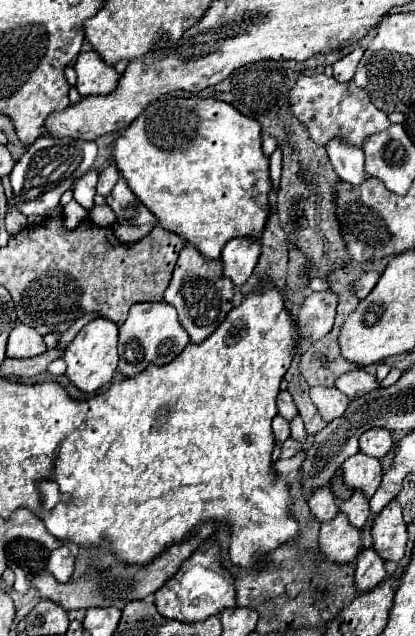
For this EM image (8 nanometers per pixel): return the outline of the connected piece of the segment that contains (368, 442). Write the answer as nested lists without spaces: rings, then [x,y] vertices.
[[[372,428],[360,436],[360,452],[374,458],[384,458],[392,450],[392,446],[392,432],[386,428]]]

